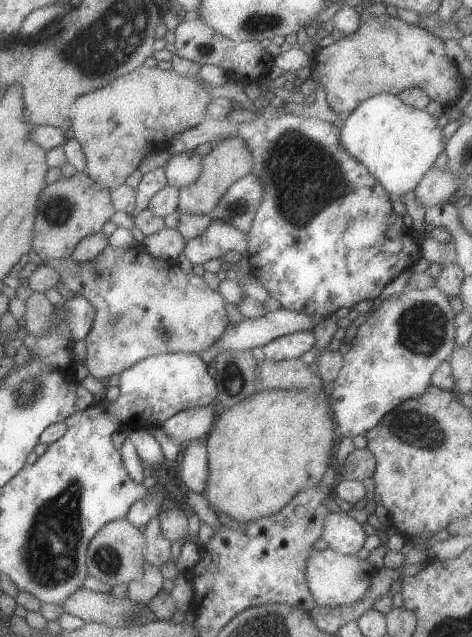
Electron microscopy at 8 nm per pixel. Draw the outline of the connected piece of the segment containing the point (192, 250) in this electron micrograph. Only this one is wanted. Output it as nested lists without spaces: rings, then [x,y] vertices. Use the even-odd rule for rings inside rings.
[[[211,218],[207,229],[199,237],[185,242],[182,252],[189,263],[197,265],[211,258],[221,258],[227,251],[237,251],[247,257],[247,233]]]

